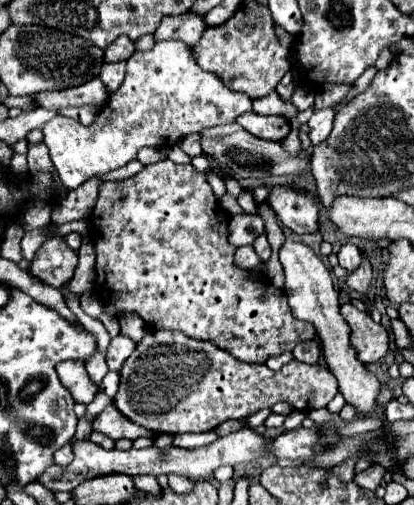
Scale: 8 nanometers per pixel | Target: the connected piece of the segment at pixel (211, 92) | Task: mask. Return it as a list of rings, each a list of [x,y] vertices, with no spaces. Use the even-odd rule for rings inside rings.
[[[168,40],[154,44],[146,52],[132,54],[126,80],[110,94],[108,104],[102,106],[92,126],[54,116],[42,132],[60,180],[66,188],[74,190],[94,174],[104,174],[136,160],[138,150],[144,146],[174,146],[192,132],[234,122],[250,110],[252,100],[248,96],[228,90],[216,74],[204,72],[184,42]]]

